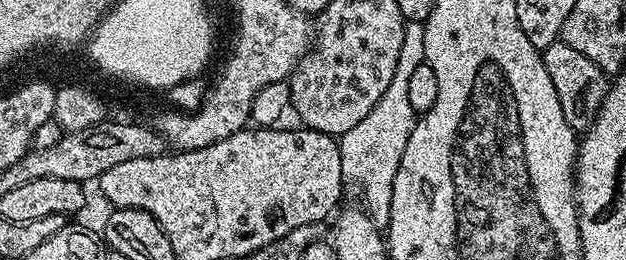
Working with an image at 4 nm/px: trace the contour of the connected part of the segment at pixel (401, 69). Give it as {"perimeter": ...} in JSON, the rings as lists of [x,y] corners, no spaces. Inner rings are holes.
{"perimeter":[[[409,20],[402,34],[402,54],[398,54],[398,66],[394,70],[394,78],[390,78],[390,86],[386,86],[386,94],[378,98],[374,110],[370,110],[370,114],[366,114],[358,126],[346,130],[346,134],[338,137],[344,179],[349,185],[357,184],[360,187],[364,211],[380,226],[388,223],[390,198],[394,194],[394,174],[398,174],[402,150],[406,150],[406,142],[410,142],[410,134],[418,119],[418,114],[410,106],[410,74],[414,66],[423,63],[424,25],[419,20]]]}

